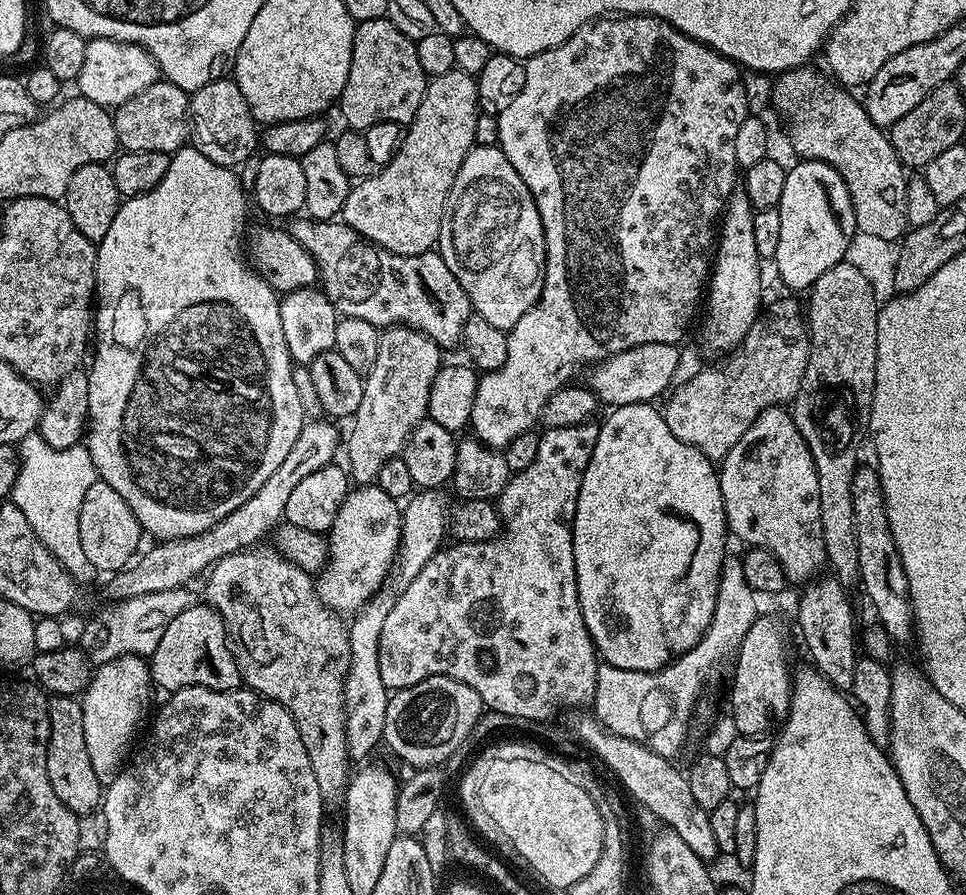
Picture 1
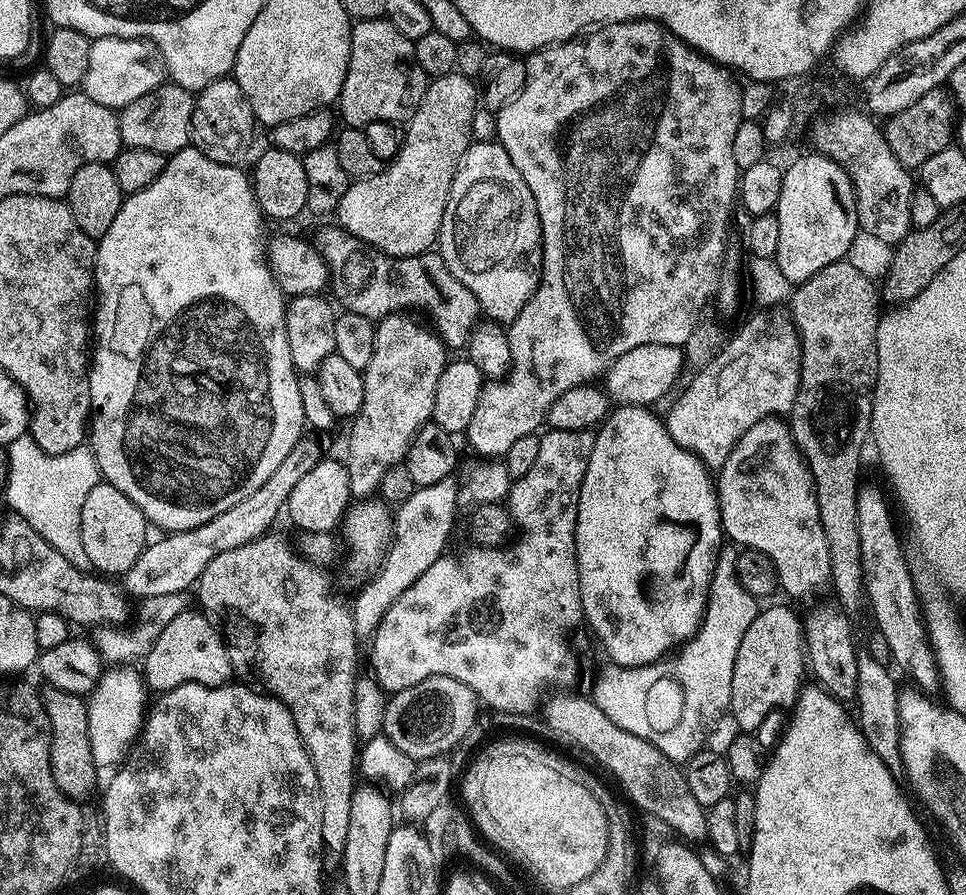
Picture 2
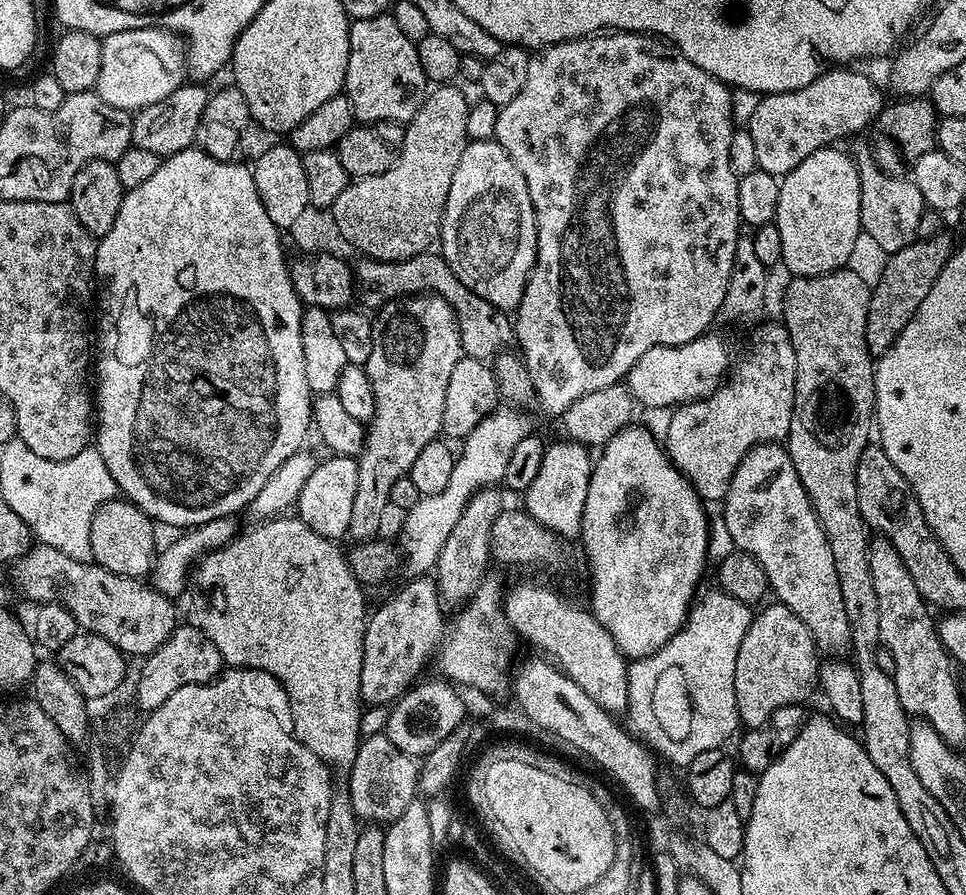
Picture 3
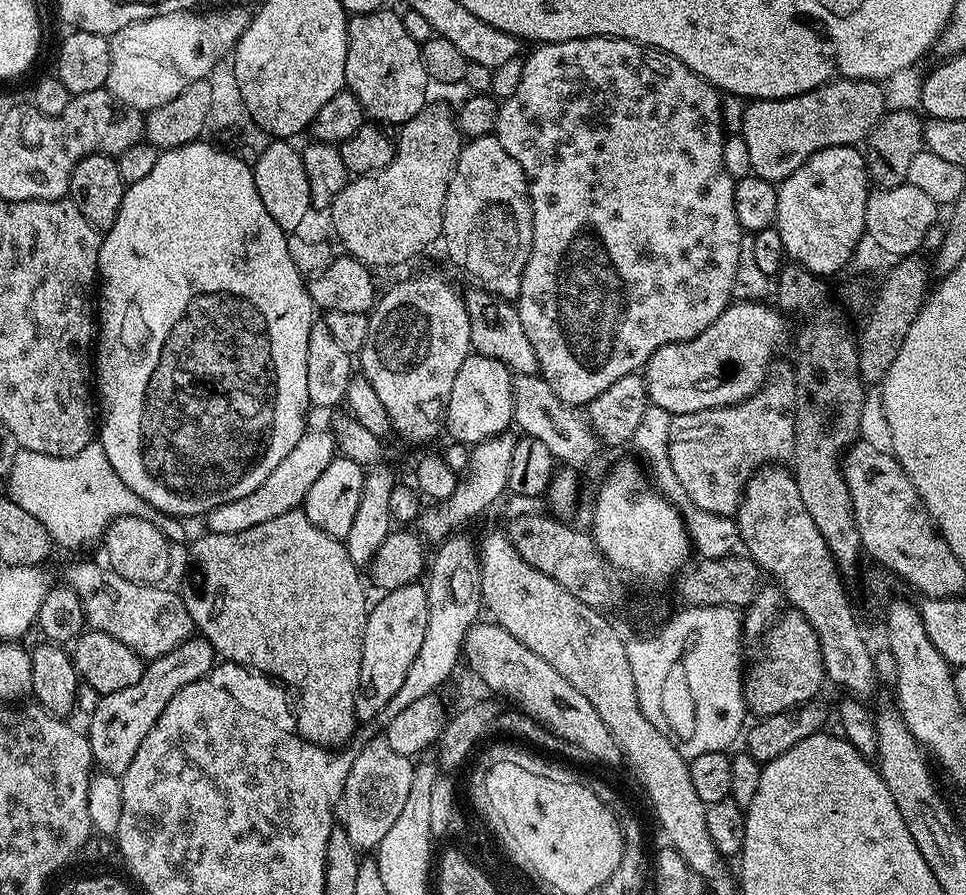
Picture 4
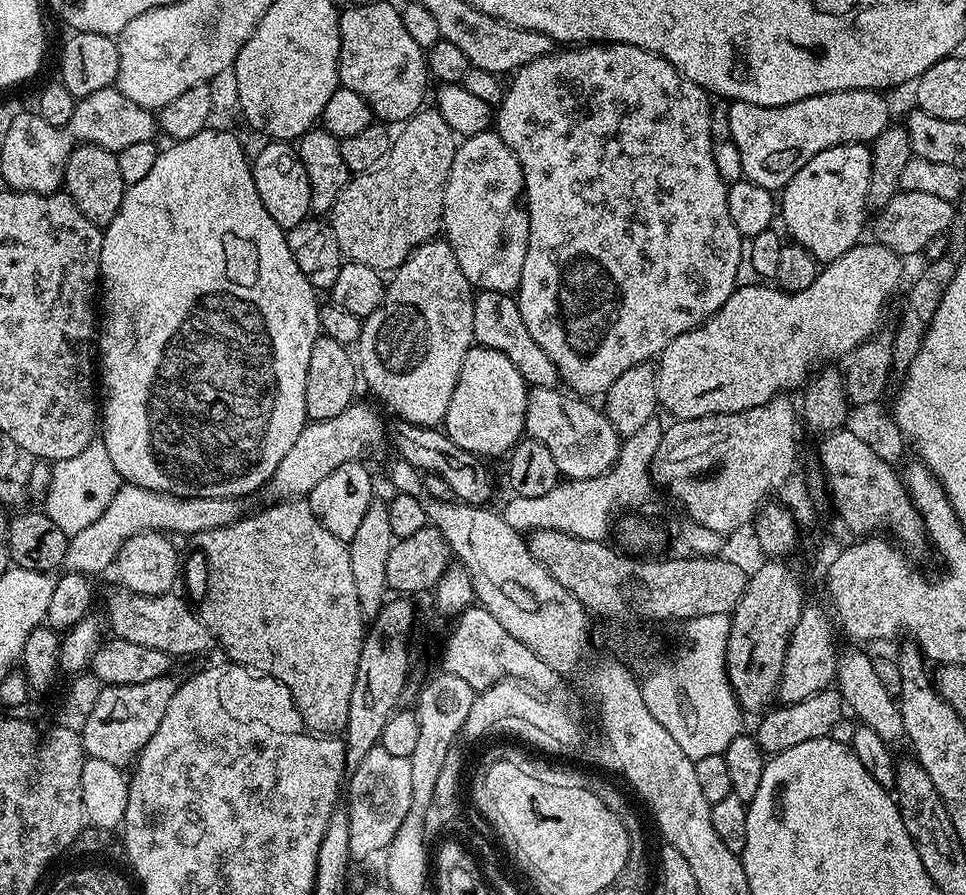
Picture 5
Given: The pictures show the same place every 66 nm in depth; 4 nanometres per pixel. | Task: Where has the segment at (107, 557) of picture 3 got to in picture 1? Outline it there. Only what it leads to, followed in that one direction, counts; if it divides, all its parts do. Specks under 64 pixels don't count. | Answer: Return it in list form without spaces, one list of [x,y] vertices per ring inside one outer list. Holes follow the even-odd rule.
[[[97,478],[94,486],[86,490],[86,498],[82,498],[78,526],[82,550],[86,553],[86,558],[90,558],[97,573],[111,574],[133,563],[137,555],[136,547],[140,544],[140,536],[142,537],[140,523],[134,510],[126,506],[126,498],[122,498],[122,494],[118,494],[118,490],[114,490],[114,486],[110,486],[105,480]]]

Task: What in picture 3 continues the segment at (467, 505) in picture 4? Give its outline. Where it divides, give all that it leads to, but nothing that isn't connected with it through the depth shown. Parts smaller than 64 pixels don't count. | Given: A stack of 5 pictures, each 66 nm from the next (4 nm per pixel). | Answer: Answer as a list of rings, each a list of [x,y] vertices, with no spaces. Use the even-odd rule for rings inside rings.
[[[497,406],[464,437],[464,449],[459,449],[458,459],[454,462],[454,470],[450,470],[446,488],[438,494],[421,496],[415,506],[403,513],[404,525],[400,528],[398,547],[402,553],[402,572],[405,572],[405,577],[427,577],[436,567],[438,554],[442,554],[442,546],[446,546],[446,538],[450,538],[458,518],[462,518],[466,502],[470,502],[470,498],[481,488],[496,486],[503,481],[506,465],[512,452],[518,447],[518,442],[533,435],[534,428],[528,414],[519,408]]]

